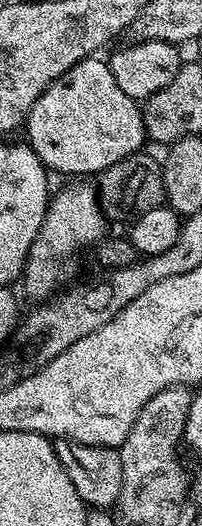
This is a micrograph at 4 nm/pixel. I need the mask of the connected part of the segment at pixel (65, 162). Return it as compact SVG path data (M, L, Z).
M103 57L82 59L73 65L73 69L61 73L61 77L48 85L41 97L37 97L33 109L27 115L26 142L37 153L48 172L60 171L63 175L71 175L67 177L95 177L99 172L109 169L109 165L117 165L117 161L136 154L147 139L142 106L129 97L129 93L122 91L121 85L117 85L110 62L106 58L99 58Z

